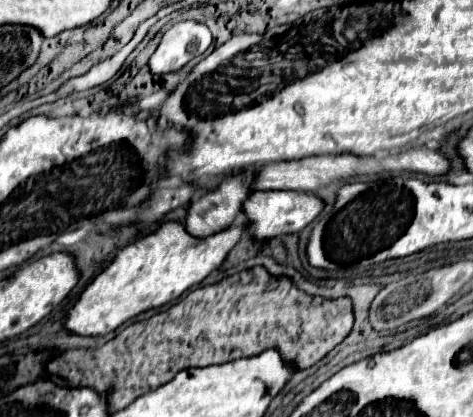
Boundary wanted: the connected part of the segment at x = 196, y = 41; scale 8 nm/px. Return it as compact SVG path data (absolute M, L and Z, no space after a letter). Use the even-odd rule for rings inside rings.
M195 20L177 22L171 30L167 30L149 58L151 74L167 74L183 68L193 58L205 54L211 46L211 32L205 24Z

